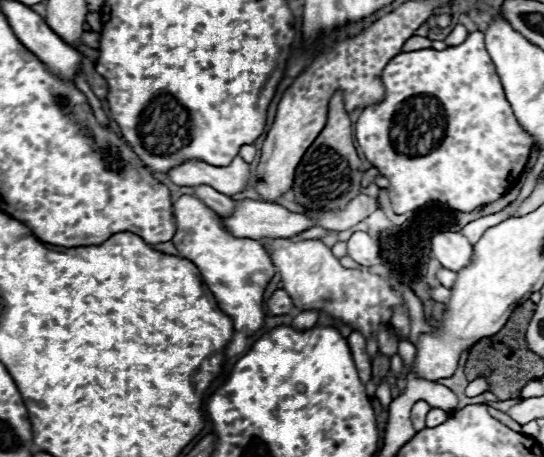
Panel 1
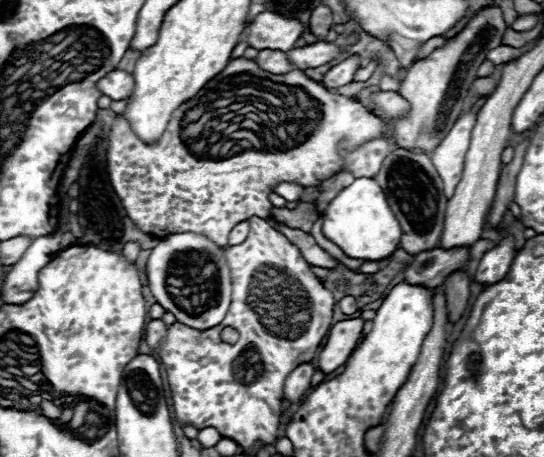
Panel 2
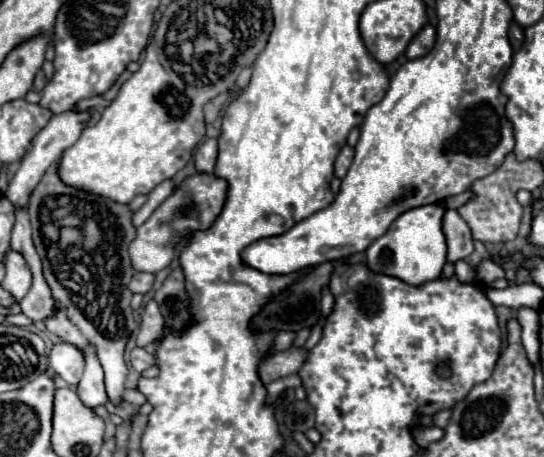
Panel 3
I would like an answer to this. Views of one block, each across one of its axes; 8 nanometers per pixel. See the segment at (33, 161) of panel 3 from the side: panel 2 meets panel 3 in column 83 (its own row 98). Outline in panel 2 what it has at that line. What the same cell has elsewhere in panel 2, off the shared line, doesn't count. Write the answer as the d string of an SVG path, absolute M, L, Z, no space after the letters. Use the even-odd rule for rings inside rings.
M112 70L112 74L106 74L96 86L112 100L128 100L134 92L134 76L124 70Z

